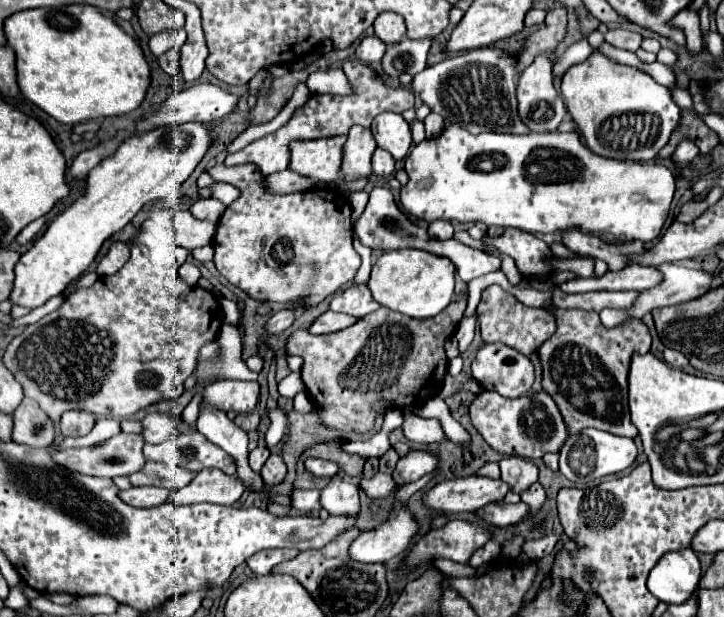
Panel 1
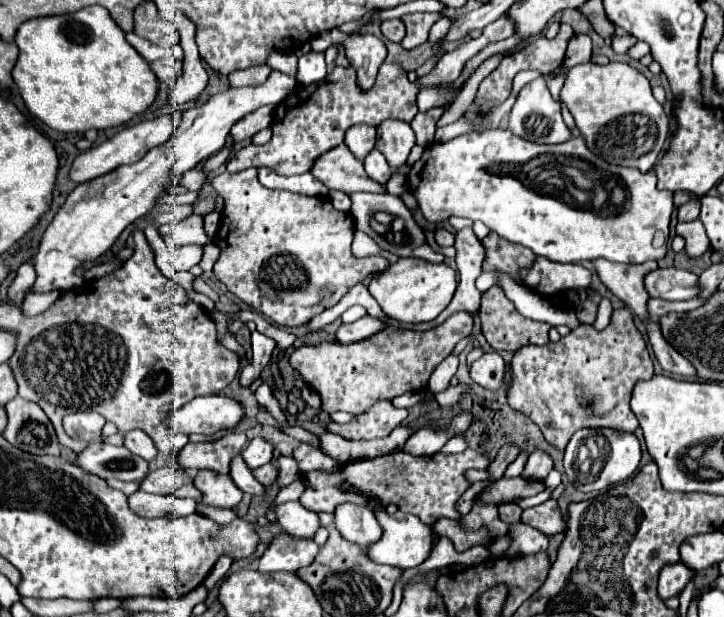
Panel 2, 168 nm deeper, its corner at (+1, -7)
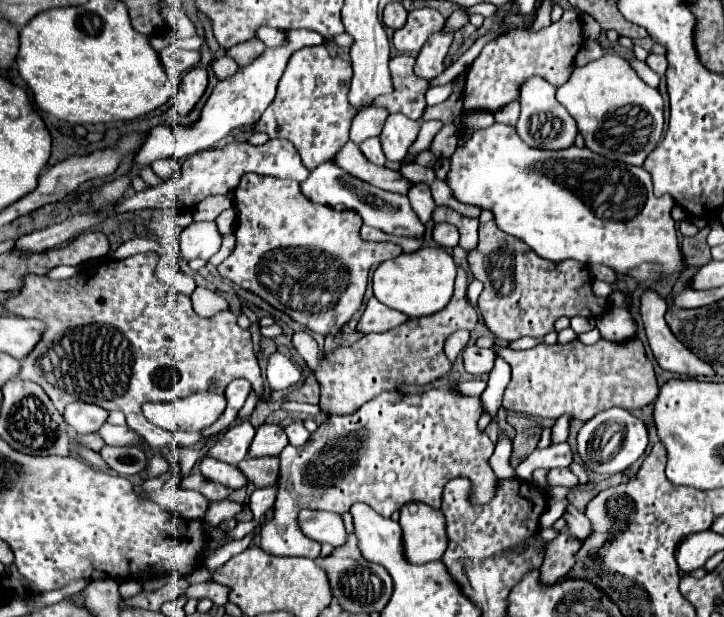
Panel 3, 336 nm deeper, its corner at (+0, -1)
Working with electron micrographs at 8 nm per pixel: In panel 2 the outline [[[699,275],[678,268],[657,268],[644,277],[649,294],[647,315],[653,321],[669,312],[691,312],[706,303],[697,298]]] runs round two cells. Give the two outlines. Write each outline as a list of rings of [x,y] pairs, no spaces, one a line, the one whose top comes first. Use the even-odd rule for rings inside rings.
[[[657,268],[644,277],[645,290],[649,298],[684,301],[698,295],[699,275],[678,268]]]
[[[697,297],[684,301],[663,300],[663,298],[649,298],[647,300],[647,315],[653,321],[657,321],[661,316],[665,316],[669,312],[691,312],[695,308],[699,308],[706,303],[706,299]]]

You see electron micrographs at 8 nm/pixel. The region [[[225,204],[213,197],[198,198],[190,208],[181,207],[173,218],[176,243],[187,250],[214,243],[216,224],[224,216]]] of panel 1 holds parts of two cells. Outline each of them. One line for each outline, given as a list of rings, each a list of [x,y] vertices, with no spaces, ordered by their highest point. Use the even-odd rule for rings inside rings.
[[[213,197],[209,199],[198,198],[198,201],[192,204],[190,211],[197,219],[218,224],[221,217],[224,216],[225,204]]]
[[[181,207],[181,211],[173,218],[176,243],[187,250],[197,249],[214,243],[216,224],[197,219],[190,208]]]

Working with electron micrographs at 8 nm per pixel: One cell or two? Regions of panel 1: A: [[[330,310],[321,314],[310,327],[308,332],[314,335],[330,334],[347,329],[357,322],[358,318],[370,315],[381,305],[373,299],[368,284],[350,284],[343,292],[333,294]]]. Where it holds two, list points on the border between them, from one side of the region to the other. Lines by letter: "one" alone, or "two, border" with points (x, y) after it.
A: two, border (330, 310), (345, 312), (357, 318)

